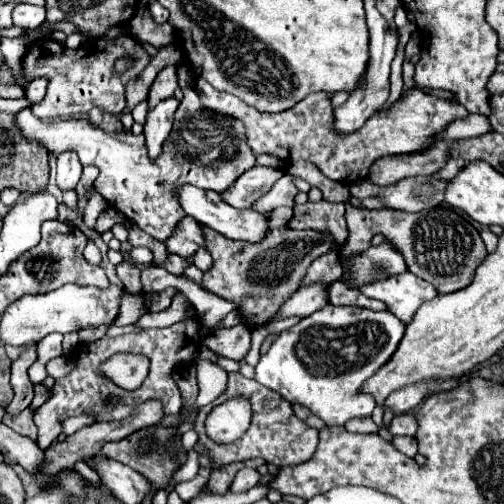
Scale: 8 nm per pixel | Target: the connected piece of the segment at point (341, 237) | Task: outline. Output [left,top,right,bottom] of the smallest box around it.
[289,202,348,248]

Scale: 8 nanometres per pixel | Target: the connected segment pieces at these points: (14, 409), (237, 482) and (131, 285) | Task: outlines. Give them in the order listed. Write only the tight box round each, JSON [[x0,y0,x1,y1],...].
[[7,346,37,416],[229,468,261,492],[117,260,141,292]]

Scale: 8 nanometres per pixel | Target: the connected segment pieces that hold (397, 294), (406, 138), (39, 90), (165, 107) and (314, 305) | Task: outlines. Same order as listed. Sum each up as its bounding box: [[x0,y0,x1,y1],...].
[[359,272,437,324],[195,78,469,184],[25,80,47,104],[143,98,179,160],[275,282,329,318]]

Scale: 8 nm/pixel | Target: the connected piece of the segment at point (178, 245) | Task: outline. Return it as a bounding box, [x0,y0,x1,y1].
[165,216,203,256]

